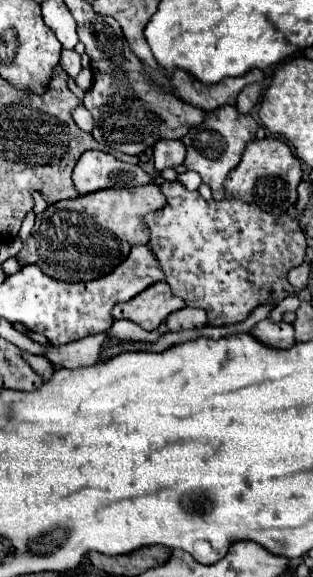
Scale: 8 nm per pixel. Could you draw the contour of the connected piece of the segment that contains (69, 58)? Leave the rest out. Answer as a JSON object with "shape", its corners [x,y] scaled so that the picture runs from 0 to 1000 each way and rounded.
{"shape":[[[198,87],[198,94],[192,94],[192,114],[211,121],[211,128],[224,135],[243,135],[249,125],[262,121],[262,114],[256,114],[256,94],[243,94],[236,87]]]}

